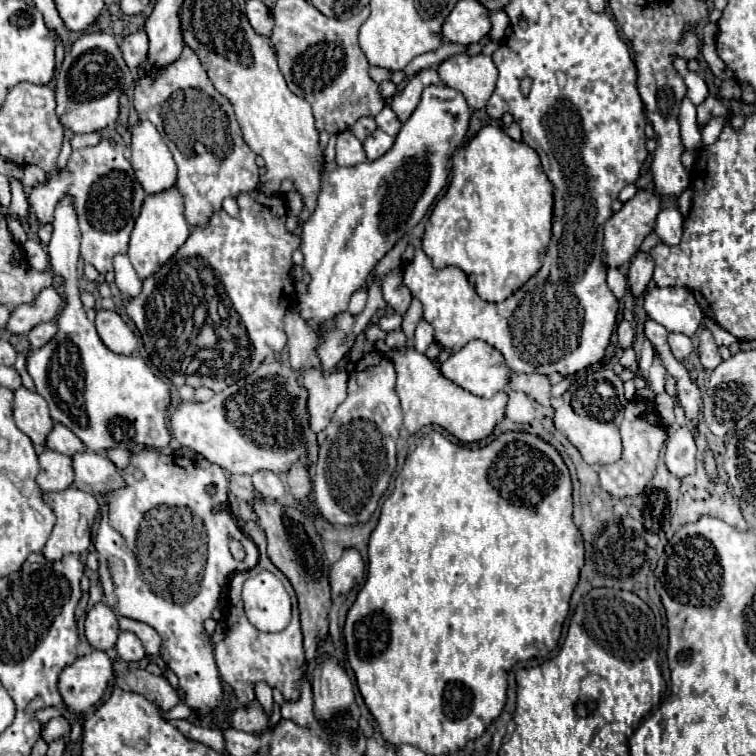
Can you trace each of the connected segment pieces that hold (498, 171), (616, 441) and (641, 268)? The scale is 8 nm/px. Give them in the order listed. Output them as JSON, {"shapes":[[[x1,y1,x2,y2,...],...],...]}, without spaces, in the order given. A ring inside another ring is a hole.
{"shapes":[[[485,126,481,128,475,138,472,138,467,146,462,147,455,152,452,158,452,180,445,192,445,196,435,204,431,216,429,216,429,222,425,224,425,234,423,234,423,252,431,258,433,266,435,268,447,268,447,266,455,266,459,270,463,270,469,278,469,282,475,284,475,290,479,294,481,300,485,302,491,302,491,304,497,304,497,302,503,302,505,298,509,298,515,290,519,290,531,276,537,274,537,270,541,268,543,264,543,256,545,256,545,250,549,246,549,240,551,240,551,220,553,220,553,186,549,182,549,178,543,174,543,168,541,168,541,162,539,162,539,156,535,154,535,150,531,150,525,142,515,142,511,140,499,126]],[[593,364,571,378,569,390,563,394,563,404,555,408,555,428,581,452,583,460,591,466,603,466,621,458,619,422,623,420,623,402,615,386,605,378,603,364]],[[637,252,635,258,631,260,631,266,629,266,629,288,631,288,631,294,637,296,637,294,643,294,653,278,653,258,649,252]]]}

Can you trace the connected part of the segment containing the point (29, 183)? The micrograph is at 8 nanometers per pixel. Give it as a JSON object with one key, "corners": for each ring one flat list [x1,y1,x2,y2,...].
{"corners":[[27,166,25,172,23,172,23,180,21,180,21,184,27,186,27,188,33,188,33,186,41,184,43,180,47,180,47,174,45,174,39,166]]}

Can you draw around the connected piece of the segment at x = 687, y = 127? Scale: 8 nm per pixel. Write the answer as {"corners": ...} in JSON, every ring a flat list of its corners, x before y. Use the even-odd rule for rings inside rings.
{"corners":[[683,98,681,102,681,138,685,148,701,148,701,132,695,122,695,104,689,98]]}

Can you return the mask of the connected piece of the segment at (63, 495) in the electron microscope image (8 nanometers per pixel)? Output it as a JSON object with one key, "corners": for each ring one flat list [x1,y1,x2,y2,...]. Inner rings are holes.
{"corners":[[67,488,61,492,43,492,43,502,55,512,57,522,53,532,43,548,43,556,47,560,59,560,65,554,83,554,91,546,91,528,95,524,95,516,99,512,99,504,93,494,83,492,79,488]]}

